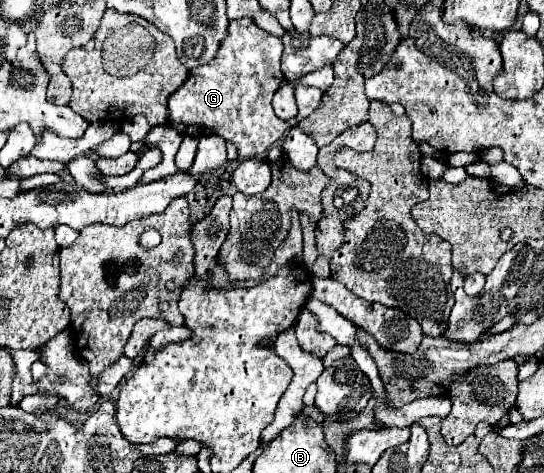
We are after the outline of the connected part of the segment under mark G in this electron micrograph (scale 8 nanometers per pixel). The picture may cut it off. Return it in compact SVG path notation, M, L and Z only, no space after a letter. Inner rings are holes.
M251 18L231 20L229 38L221 44L219 56L215 56L213 62L191 70L189 78L171 94L171 100L168 101L168 125L183 136L221 136L237 146L239 160L265 154L289 128L313 114L319 108L319 100L323 96L319 88L299 86L295 94L299 106L297 118L281 120L271 106L275 90L285 82L279 68L281 54L281 38L267 34Z

